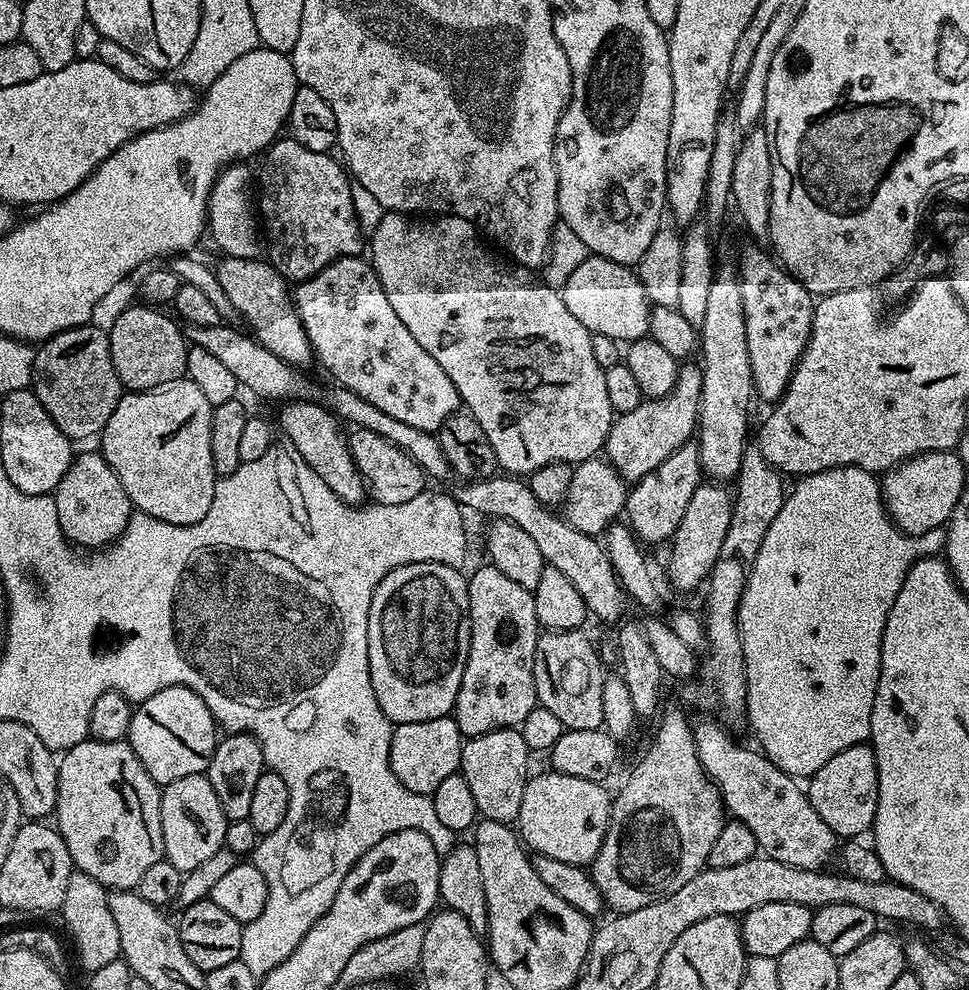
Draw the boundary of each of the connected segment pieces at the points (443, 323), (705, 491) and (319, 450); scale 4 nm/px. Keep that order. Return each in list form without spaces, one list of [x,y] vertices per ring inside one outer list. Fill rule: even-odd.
[[[385,211],[383,215],[372,236],[370,232],[370,263],[382,282],[386,298],[390,298],[390,306],[394,306],[398,318],[402,318],[402,326],[406,326],[406,330],[414,334],[414,342],[418,342],[418,346],[422,346],[422,350],[426,350],[426,354],[430,354],[430,358],[434,358],[434,362],[438,362],[438,366],[446,370],[446,378],[454,382],[454,390],[458,390],[461,405],[475,418],[478,426],[486,430],[486,438],[494,450],[497,465],[508,474],[530,474],[550,462],[560,460],[563,464],[575,466],[583,460],[593,459],[603,449],[608,431],[612,429],[614,413],[610,397],[606,395],[605,368],[598,366],[598,361],[594,358],[592,333],[586,330],[586,326],[582,326],[582,322],[578,322],[578,318],[574,318],[574,314],[570,314],[570,310],[566,310],[563,295],[546,283],[537,280],[536,284],[532,277],[535,275],[529,269],[517,266],[507,259],[499,260],[471,220],[447,214],[436,214],[424,219],[413,218],[402,212]]]
[[[702,482],[691,495],[690,503],[682,514],[678,529],[670,541],[670,560],[668,574],[675,586],[690,590],[700,585],[712,572],[714,562],[722,548],[726,531],[729,530],[730,514],[732,513],[733,493],[728,492],[723,483]]]
[[[289,400],[283,405],[280,412],[280,428],[284,431],[283,439],[292,444],[302,454],[306,466],[338,494],[343,504],[360,506],[366,500],[366,485],[364,476],[358,470],[354,458],[350,454],[348,437],[341,421],[323,403],[310,400]]]

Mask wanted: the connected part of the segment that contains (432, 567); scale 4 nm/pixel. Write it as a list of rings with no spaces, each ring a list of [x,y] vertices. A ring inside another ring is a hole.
[[[414,562],[398,566],[378,582],[368,611],[368,661],[374,698],[393,725],[426,722],[449,715],[455,709],[462,670],[470,650],[468,581],[459,568],[438,562]]]

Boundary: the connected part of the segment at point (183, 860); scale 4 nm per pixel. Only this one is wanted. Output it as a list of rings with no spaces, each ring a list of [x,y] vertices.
[[[207,775],[187,776],[163,785],[160,793],[160,813],[162,814],[162,842],[164,859],[182,873],[189,873],[194,866],[202,866],[213,854],[224,847],[228,819],[210,786]]]

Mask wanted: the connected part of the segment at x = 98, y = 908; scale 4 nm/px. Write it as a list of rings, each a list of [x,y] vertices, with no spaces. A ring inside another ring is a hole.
[[[73,871],[66,886],[66,898],[62,909],[64,924],[76,943],[76,956],[88,974],[102,970],[102,966],[108,965],[109,962],[121,959],[118,925],[114,922],[114,914],[110,914],[109,895],[109,889],[103,888],[85,872]]]

